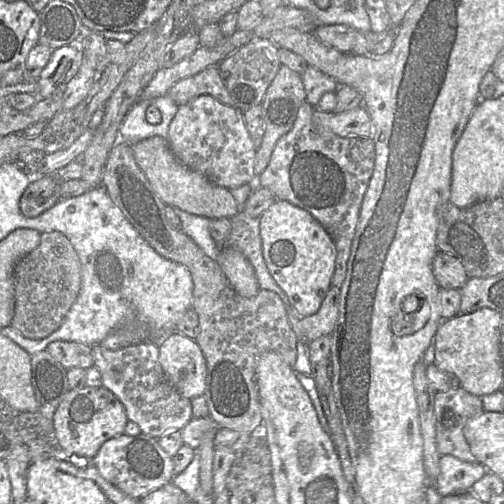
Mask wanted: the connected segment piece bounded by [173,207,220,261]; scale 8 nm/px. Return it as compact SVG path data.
M173 207L180 218L180 229L188 235L211 259L218 261L220 247L209 231L209 219Z

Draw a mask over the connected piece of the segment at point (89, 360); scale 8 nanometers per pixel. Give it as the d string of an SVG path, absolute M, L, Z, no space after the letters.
M57 340L51 342L45 351L48 351L66 369L82 367L87 370L94 366L92 346L84 343Z

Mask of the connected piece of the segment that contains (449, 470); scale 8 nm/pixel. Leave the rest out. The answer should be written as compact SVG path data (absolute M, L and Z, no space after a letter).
M441 455L439 468L440 472L434 486L442 497L470 491L473 484L487 472L487 469L477 461L469 463L452 455Z

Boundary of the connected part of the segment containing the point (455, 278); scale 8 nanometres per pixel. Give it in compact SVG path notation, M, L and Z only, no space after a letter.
M438 251L432 263L434 277L442 289L460 290L469 277L464 265L455 256Z

